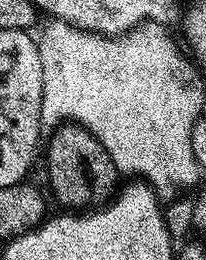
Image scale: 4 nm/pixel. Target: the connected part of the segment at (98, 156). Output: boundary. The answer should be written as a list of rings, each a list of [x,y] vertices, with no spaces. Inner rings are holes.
[[[64,123],[59,126],[55,130],[56,133],[53,135],[52,138],[47,138],[46,141],[46,149],[48,145],[48,185],[52,188],[52,193],[54,196],[57,197],[58,200],[64,204],[63,208],[68,211],[84,211],[87,210],[89,207],[100,207],[103,206],[105,203],[111,202],[114,194],[117,192],[118,184],[116,185],[116,177],[118,178],[118,170],[116,165],[110,159],[110,155],[108,154],[108,150],[105,149],[104,144],[97,137],[91,133],[90,130],[82,128],[82,126],[75,124],[75,123]]]

